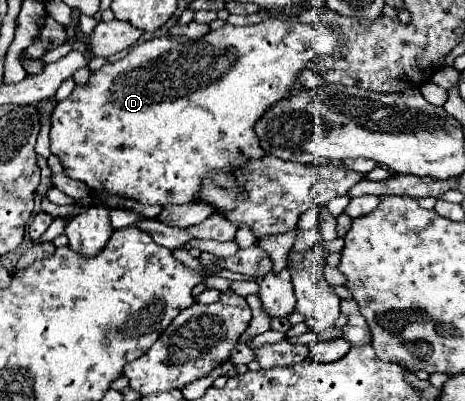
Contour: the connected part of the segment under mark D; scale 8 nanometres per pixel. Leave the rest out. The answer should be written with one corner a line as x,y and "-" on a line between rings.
267,18
259,24
243,26
243,28
225,24
223,28
213,30
199,40
191,40
187,36
177,36
177,38
161,36
161,38
145,40
137,48
131,48
125,58
93,72
89,78
89,86
75,86
73,94
67,100
57,104
55,112
51,114
51,152
61,158
67,176
71,176
75,180
83,180
95,192
107,190
111,194
137,198
141,204
159,204
159,206
187,204
201,192
205,176
209,176
213,172
231,172
237,166
241,166
253,158
265,156
265,150
261,150
261,142
257,142
257,136
253,134
253,126
257,124
257,118
261,118
261,114
265,114
265,110
269,110
269,106
273,106
273,102
279,102
281,98
287,98
291,94
291,90
297,86
297,76
305,68
309,68
311,52
313,52
313,56
327,58
329,54
333,54
333,50
339,50
343,44
345,44
345,36
341,34
341,30
337,30
335,26
329,26
327,22
299,24
299,22
281,22
277,18

